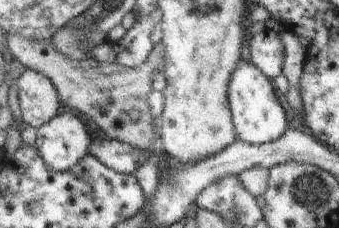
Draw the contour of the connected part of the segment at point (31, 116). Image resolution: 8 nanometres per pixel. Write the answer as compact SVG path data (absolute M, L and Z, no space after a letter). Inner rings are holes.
M27 69L17 85L22 119L28 125L38 129L63 110L58 91L48 77Z

